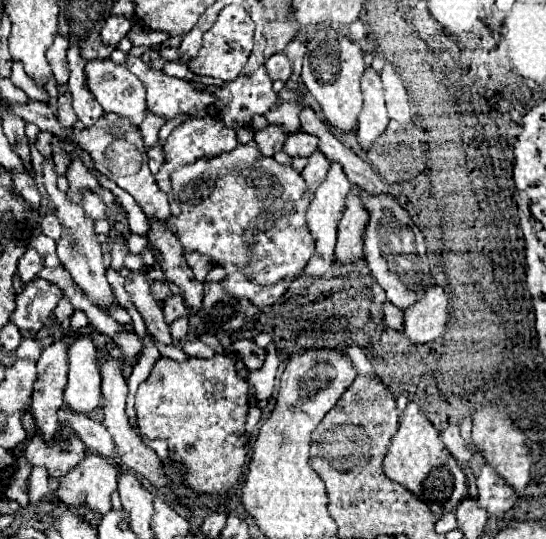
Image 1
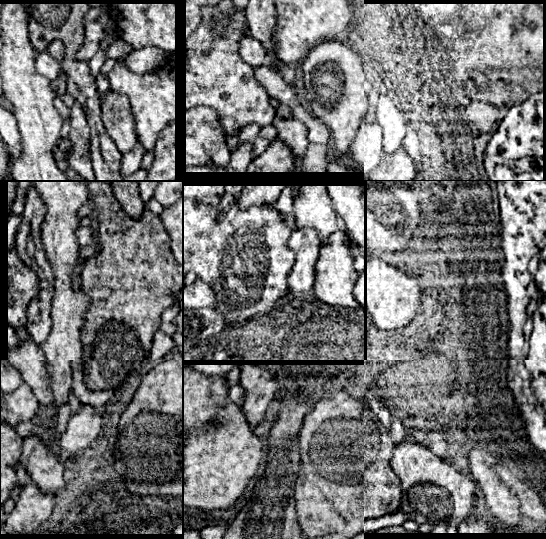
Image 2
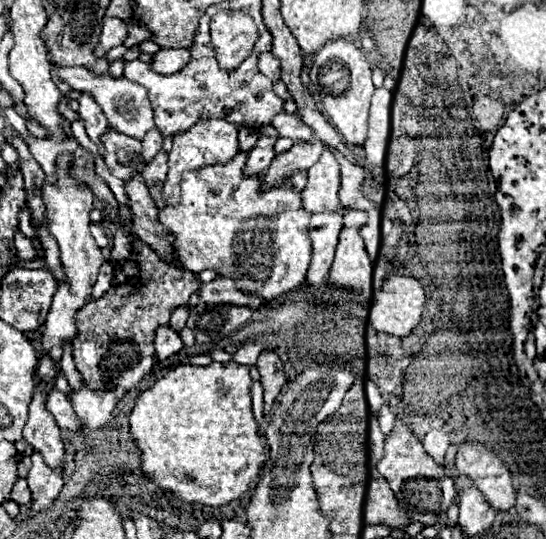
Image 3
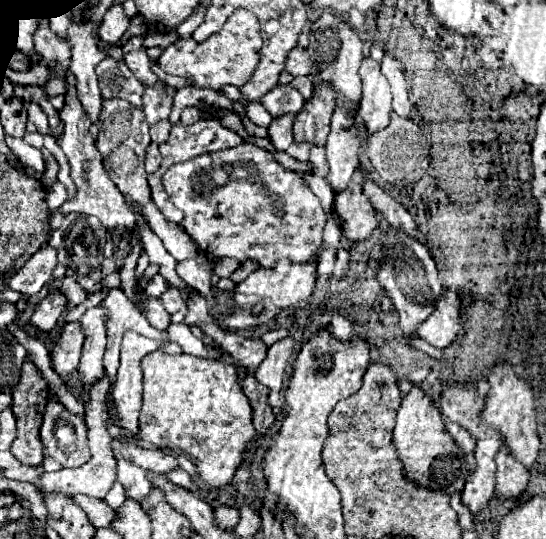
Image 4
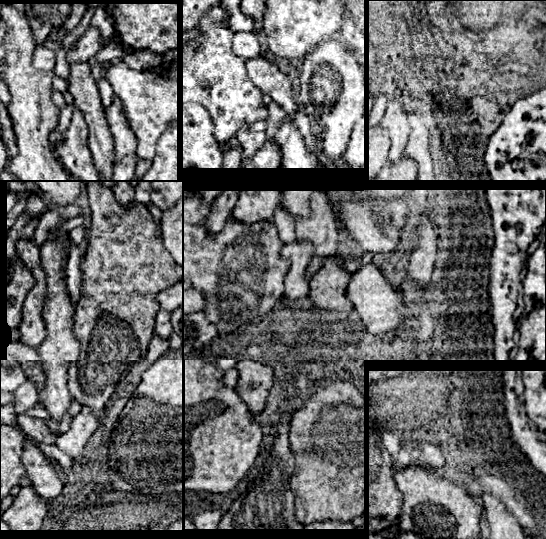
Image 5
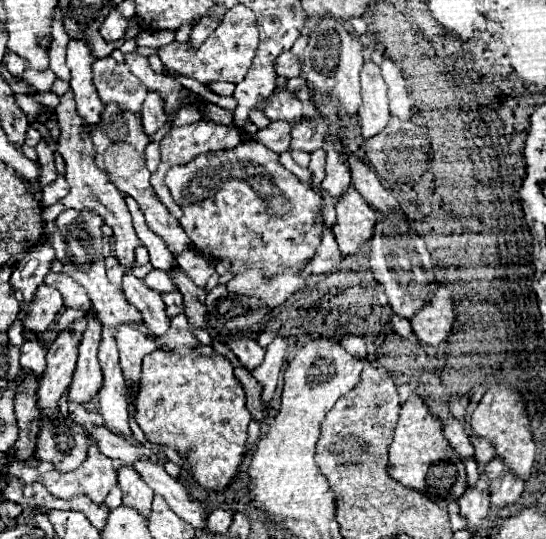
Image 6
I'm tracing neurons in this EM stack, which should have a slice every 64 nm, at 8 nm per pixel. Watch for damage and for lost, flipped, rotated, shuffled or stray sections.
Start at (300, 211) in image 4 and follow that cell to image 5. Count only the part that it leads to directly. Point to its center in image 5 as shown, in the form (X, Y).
(241, 271)

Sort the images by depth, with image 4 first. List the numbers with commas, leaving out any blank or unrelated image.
4, 6, 1, 3, 2, 5

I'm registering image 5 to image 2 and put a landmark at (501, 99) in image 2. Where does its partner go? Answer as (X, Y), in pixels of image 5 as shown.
(509, 96)

